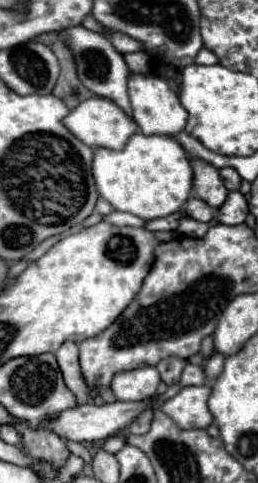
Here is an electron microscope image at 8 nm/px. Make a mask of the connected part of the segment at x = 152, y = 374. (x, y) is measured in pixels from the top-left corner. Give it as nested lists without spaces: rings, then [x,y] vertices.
[[[143,366],[131,372],[121,372],[113,378],[111,390],[117,400],[147,400],[157,394],[161,376],[155,366]]]

